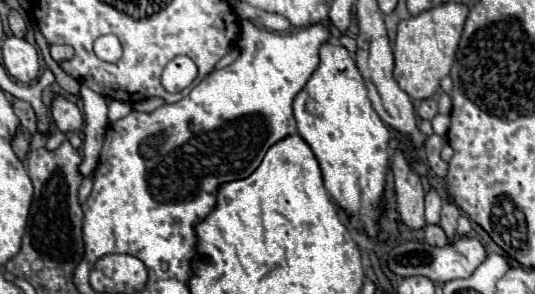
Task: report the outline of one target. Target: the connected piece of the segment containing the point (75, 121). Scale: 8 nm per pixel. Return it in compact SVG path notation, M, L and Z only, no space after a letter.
M56 95L52 99L52 119L54 119L56 129L64 131L64 133L78 131L84 125L84 117L82 117L78 105L72 103L72 101L68 101L62 95Z

